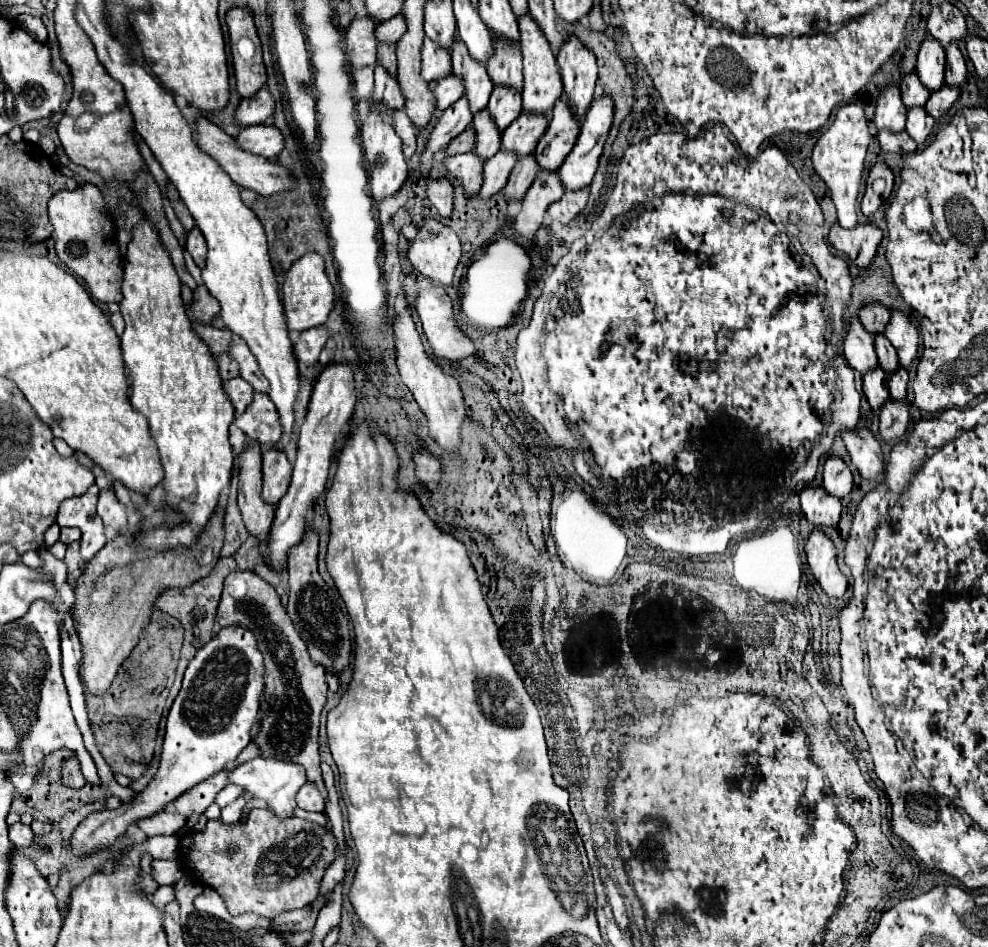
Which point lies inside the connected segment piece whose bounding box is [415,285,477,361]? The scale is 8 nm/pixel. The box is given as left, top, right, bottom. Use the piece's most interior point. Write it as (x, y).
(434, 306)

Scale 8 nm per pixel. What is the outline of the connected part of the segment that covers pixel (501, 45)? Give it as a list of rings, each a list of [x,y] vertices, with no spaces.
[[[493,41],[493,57],[489,57],[487,71],[495,85],[507,85],[521,89],[521,49],[519,45],[505,45],[505,41]]]

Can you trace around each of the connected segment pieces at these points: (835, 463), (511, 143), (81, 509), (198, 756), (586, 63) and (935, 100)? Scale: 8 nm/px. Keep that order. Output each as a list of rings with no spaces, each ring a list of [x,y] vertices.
[[[831,455],[831,457],[825,461],[823,477],[825,477],[825,481],[823,481],[825,489],[827,489],[831,495],[839,497],[839,499],[843,499],[845,495],[849,495],[851,489],[853,489],[851,471],[849,471],[847,463],[845,463],[841,457]]]
[[[521,113],[517,121],[513,121],[505,131],[503,131],[503,149],[515,151],[517,157],[523,157],[527,153],[533,153],[539,137],[545,133],[549,121],[547,115],[537,113],[537,117],[529,117],[529,113]]]
[[[91,485],[85,495],[73,497],[60,505],[56,517],[60,527],[77,527],[81,531],[81,555],[85,561],[89,561],[107,543],[103,521],[95,511],[97,497],[99,487]]]
[[[221,629],[219,635],[201,647],[189,663],[183,687],[169,709],[157,775],[131,803],[123,803],[115,811],[91,813],[73,835],[73,851],[87,855],[109,847],[131,823],[163,811],[165,803],[177,799],[185,789],[231,767],[237,755],[249,745],[253,729],[261,719],[263,671],[263,655],[257,649],[255,635],[247,629]]]
[[[571,35],[567,43],[561,45],[561,53],[557,53],[557,65],[561,69],[567,101],[581,119],[593,101],[597,83],[597,61],[593,51],[589,51],[579,37]]]
[[[941,85],[941,89],[937,89],[937,93],[929,95],[929,101],[925,103],[925,109],[935,119],[945,117],[949,107],[957,101],[957,97],[959,97],[959,89],[953,89],[953,85]]]

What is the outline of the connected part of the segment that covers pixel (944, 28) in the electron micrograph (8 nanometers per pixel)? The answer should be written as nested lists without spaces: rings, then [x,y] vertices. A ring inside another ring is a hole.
[[[945,1],[931,9],[927,17],[927,29],[943,47],[947,47],[951,41],[961,41],[965,37],[965,15],[961,13],[961,9]]]

